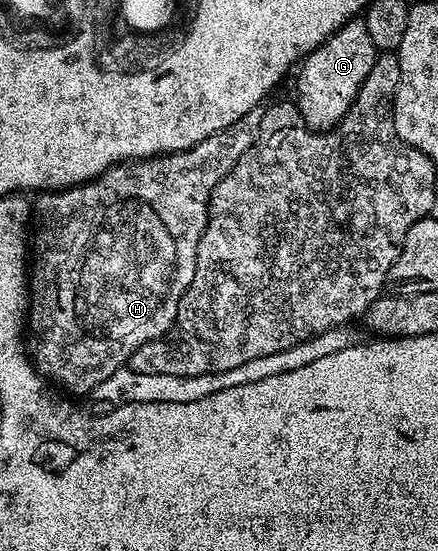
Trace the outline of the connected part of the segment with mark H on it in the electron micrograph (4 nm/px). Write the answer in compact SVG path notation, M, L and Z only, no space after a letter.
M260 107L246 111L242 119L217 129L214 135L202 139L202 143L182 153L162 153L158 157L146 157L143 161L125 161L123 165L112 166L93 181L71 185L69 189L44 191L37 196L40 198L34 201L30 209L30 304L26 314L26 329L30 334L30 356L41 378L57 386L65 385L72 393L91 394L100 383L110 379L110 375L125 368L131 362L134 351L171 333L178 315L178 303L194 279L196 252L198 243L206 231L208 204L214 187L218 187L218 183L228 174L230 167L234 167L234 163L238 163L238 159L246 155L254 139L258 139L258 126L262 124L263 114L264 109Z

